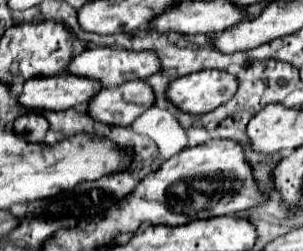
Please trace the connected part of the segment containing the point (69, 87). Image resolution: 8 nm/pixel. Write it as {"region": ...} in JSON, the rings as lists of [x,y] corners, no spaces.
{"region":[[[60,73],[56,77],[34,77],[24,83],[18,95],[18,105],[28,111],[62,111],[68,107],[78,107],[88,101],[100,83],[76,77],[70,73]]]}

